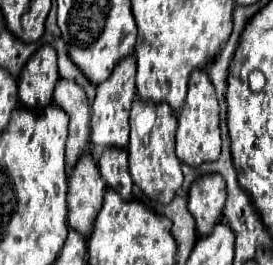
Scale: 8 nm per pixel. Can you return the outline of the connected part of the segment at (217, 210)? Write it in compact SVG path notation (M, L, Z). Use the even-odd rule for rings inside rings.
M206 174L190 186L188 210L196 220L196 230L200 236L212 232L212 228L222 220L224 202L226 182L218 174Z

